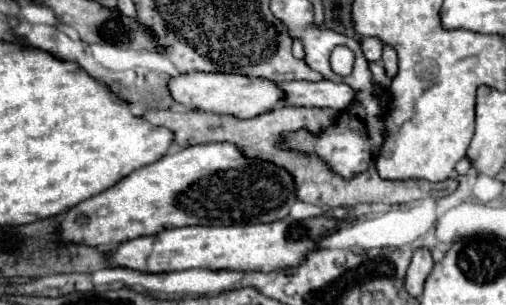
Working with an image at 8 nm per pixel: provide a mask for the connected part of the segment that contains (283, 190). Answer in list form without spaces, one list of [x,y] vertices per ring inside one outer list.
[[[230,142],[196,144],[134,170],[116,186],[70,208],[62,216],[60,234],[66,242],[106,248],[186,224],[230,226],[282,220],[296,200],[296,182],[286,168],[256,156],[248,158]]]

